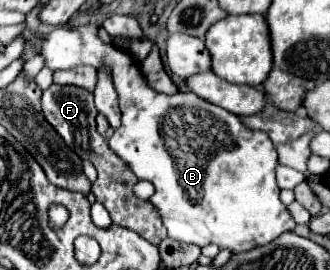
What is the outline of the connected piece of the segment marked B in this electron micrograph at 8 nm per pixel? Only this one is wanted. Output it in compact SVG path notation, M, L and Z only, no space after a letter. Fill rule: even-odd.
M84 25L80 29L56 27L46 37L34 35L30 29L26 29L24 37L28 43L32 43L36 53L44 55L46 67L50 67L52 71L74 69L78 65L90 65L96 71L108 71L118 93L118 105L122 113L122 125L108 139L108 145L114 149L114 153L120 153L120 157L130 165L138 179L154 183L156 193L150 197L150 201L162 215L170 239L192 243L198 247L214 243L220 249L232 249L234 253L240 253L250 251L258 245L266 245L274 241L274 237L296 227L288 207L280 201L280 189L274 175L278 155L274 143L266 133L248 129L246 125L242 125L240 117L214 103L208 103L192 91L166 95L152 89L140 69L140 63L124 49L104 43L98 37L98 27L94 25Z

